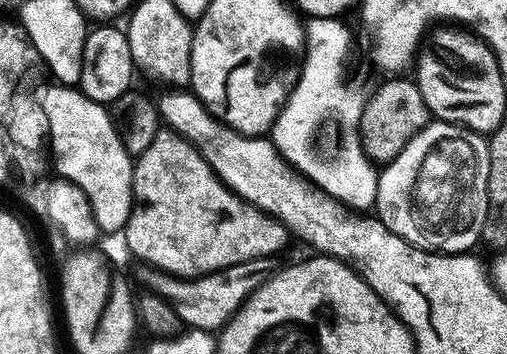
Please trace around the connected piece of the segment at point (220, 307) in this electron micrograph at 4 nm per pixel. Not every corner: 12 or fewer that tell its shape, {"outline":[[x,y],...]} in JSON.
{"outline":[[263,256],[191,278],[141,267],[189,329],[215,333],[277,271]]}

